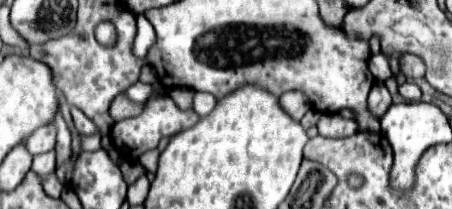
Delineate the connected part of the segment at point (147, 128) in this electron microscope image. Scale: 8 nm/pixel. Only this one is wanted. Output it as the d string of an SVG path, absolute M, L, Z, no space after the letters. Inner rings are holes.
M156 96L154 100L146 102L146 106L144 106L140 116L120 120L120 122L116 122L112 126L112 142L114 142L114 146L120 150L120 154L124 158L138 160L144 152L154 150L164 136L172 136L172 134L176 134L176 132L180 132L184 128L190 128L194 122L196 122L196 114L194 112L180 110L174 104L174 100L170 100L168 96Z

